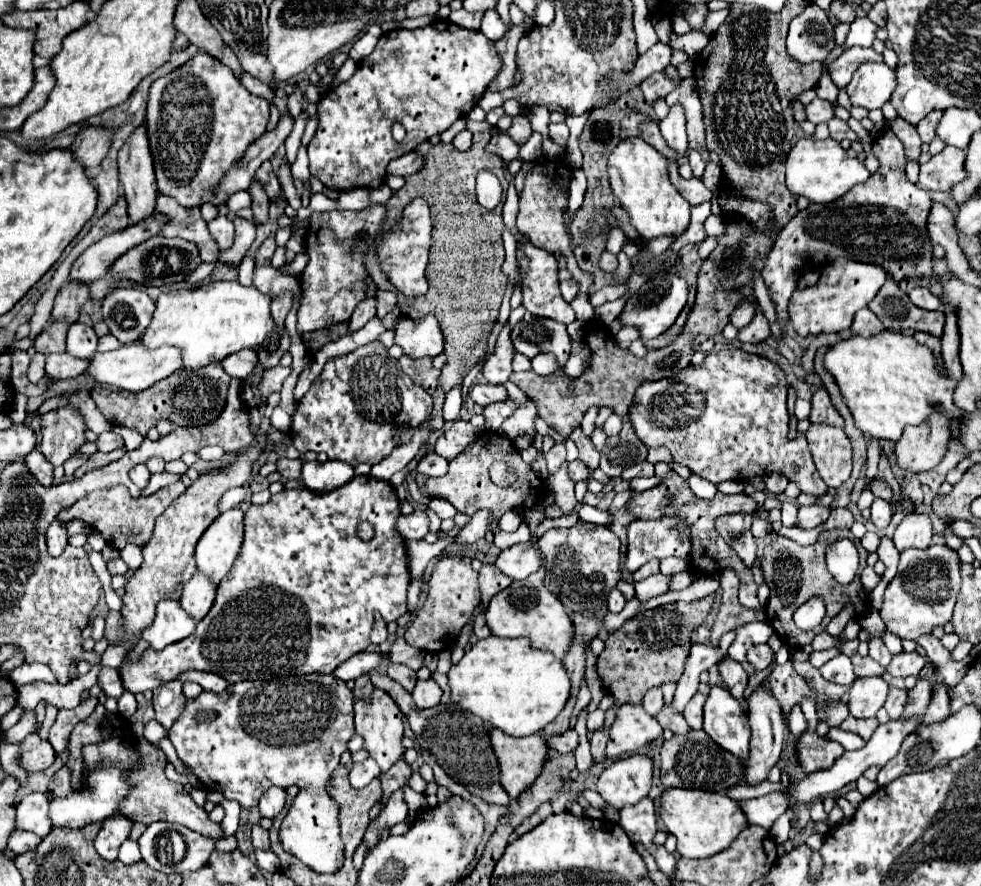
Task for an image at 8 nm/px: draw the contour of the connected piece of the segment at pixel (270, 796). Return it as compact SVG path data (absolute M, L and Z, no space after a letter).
M269 788L263 798L259 800L259 812L263 818L275 818L285 806L285 790L283 788Z

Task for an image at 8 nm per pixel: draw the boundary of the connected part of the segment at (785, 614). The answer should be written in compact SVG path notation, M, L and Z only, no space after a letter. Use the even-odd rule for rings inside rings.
M777 538L775 542L771 542L767 548L765 548L765 554L761 558L761 566L763 566L763 574L765 574L765 584L771 588L771 596L769 596L769 602L767 602L767 622L771 624L771 628L775 630L777 636L781 636L781 640L791 646L791 648L799 648L799 646L805 646L805 644L811 644L811 640L815 638L815 634L819 634L821 630L827 628L829 620L841 612L843 604L845 604L845 594L849 596L849 600L853 604L857 604L857 614L863 612L863 602L857 600L857 588L861 586L859 584L859 578L855 578L851 584L843 586L839 584L831 572L825 568L825 562L823 562L823 554L825 554L825 544L823 542L817 542L813 546L799 546L797 542L789 540L789 538ZM813 594L819 594L823 596L825 604L827 604L827 616L823 618L821 626L813 628L811 632L803 632L799 630L795 624L793 624L793 612L805 602L809 600Z

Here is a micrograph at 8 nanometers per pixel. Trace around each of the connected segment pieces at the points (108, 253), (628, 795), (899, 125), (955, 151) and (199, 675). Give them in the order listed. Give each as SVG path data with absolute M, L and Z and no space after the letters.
M153 212L143 222L127 226L119 234L103 236L75 260L69 278L79 282L95 282L95 278L101 278L109 266L115 264L115 258L119 258L119 254L125 254L133 246L159 234L163 226L167 226L167 218L163 218L159 212Z
M629 756L603 770L597 792L617 810L633 806L647 796L651 788L653 764L647 756Z
M897 116L895 120L891 120L889 126L891 126L891 130L895 130L895 134L899 136L899 140L903 142L903 146L905 146L905 156L911 158L911 160L917 160L919 154L921 154L921 150L919 150L921 140L919 140L919 134L917 134L915 126L909 124L907 120L899 118L899 116Z
M947 146L943 152L935 154L927 164L921 166L919 186L925 190L949 192L953 184L965 178L963 162L965 162L965 152L955 146Z
M189 670L189 672L183 672L179 676L179 680L183 680L183 682L197 682L197 684L203 686L203 690L211 690L211 692L223 692L227 688L227 682L221 676L211 674L211 672Z

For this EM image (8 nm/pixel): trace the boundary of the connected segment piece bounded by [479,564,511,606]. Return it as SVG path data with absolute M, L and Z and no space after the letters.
M483 564L479 570L479 588L481 588L481 602L487 606L489 598L499 594L511 584L511 578L507 578L503 572L499 572L493 564Z

